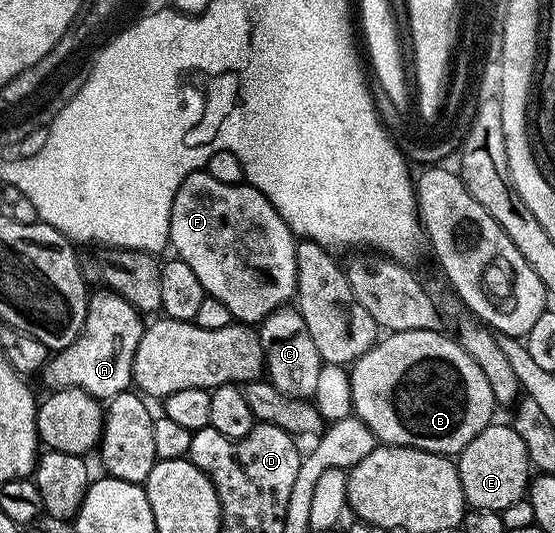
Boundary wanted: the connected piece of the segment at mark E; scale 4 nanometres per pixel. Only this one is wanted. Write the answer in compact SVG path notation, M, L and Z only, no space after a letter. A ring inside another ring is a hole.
M510 423L488 424L481 434L477 434L477 438L473 438L473 442L469 442L458 453L457 467L461 490L472 508L503 512L505 506L513 506L513 502L528 495L529 477L533 472L531 460L527 457L525 442L521 442L521 434L517 434Z

